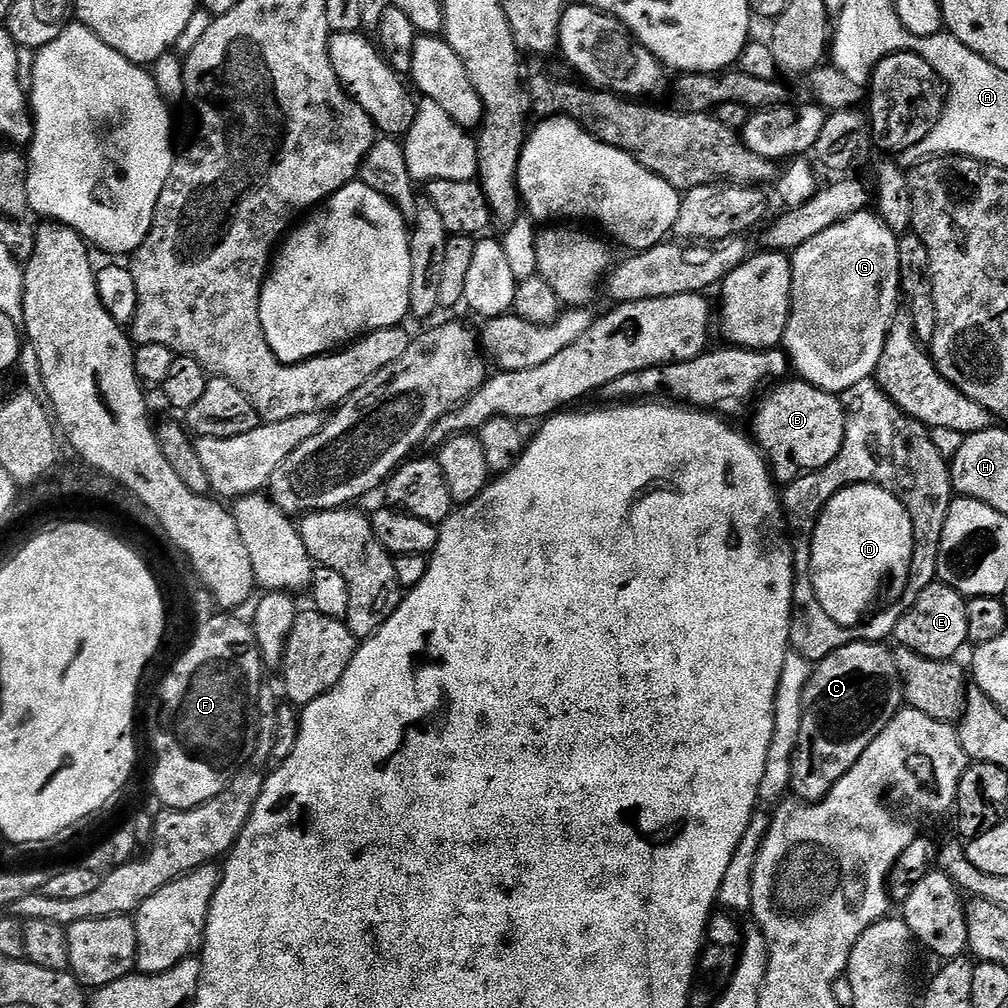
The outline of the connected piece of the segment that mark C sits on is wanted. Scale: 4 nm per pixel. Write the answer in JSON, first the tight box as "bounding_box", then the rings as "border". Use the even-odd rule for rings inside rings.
{"bounding_box":[790,642,906,802],"border":[[[853,642],[846,646],[842,646],[834,654],[830,654],[813,667],[812,677],[806,686],[806,690],[802,694],[802,702],[800,703],[800,715],[798,717],[798,725],[800,724],[800,729],[796,732],[796,749],[791,749],[790,752],[792,757],[792,783],[790,785],[790,792],[795,799],[803,800],[805,802],[815,802],[821,800],[823,796],[827,796],[829,790],[831,790],[838,782],[838,778],[842,778],[842,774],[846,774],[851,770],[858,762],[858,758],[862,758],[862,754],[870,746],[870,742],[874,742],[874,738],[883,730],[885,724],[887,724],[888,721],[893,720],[896,713],[899,712],[901,708],[905,707],[906,688],[904,692],[904,684],[900,681],[900,679],[902,679],[902,673],[897,657],[894,655],[894,652],[892,656],[892,652],[888,647],[889,645],[884,642],[879,644]]]}

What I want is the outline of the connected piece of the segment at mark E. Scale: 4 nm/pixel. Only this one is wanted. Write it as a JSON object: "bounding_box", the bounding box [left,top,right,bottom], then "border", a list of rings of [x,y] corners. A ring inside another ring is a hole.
{"bounding_box":[894,582,968,662],"border":[[[933,582],[918,594],[914,606],[905,608],[902,618],[896,627],[894,637],[895,643],[900,643],[901,649],[909,652],[915,652],[917,656],[928,662],[948,662],[960,652],[960,647],[968,644],[968,635],[966,634],[966,600],[960,593],[954,591],[949,584]]]}

